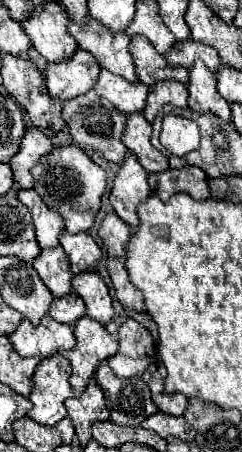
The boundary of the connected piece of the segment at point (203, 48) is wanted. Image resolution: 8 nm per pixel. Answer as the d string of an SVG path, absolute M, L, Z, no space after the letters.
M195 40L175 42L165 58L167 58L169 64L179 64L179 66L185 66L185 68L191 68L191 64L197 58L201 58L211 72L217 72L219 64L221 64L221 58L215 52L215 48L211 48L207 44L201 44L201 42L195 42Z

